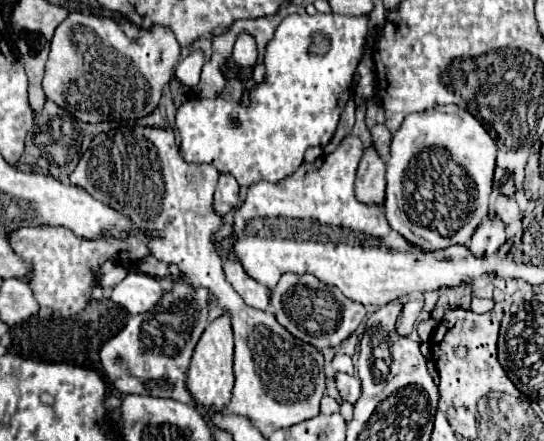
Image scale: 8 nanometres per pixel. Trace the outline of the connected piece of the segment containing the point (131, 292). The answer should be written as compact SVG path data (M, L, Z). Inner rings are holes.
M129 273L113 291L111 301L125 307L131 315L151 311L155 303L163 297L163 287L157 277L145 273Z

